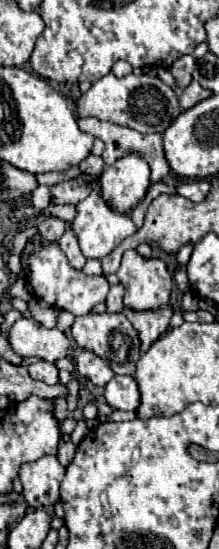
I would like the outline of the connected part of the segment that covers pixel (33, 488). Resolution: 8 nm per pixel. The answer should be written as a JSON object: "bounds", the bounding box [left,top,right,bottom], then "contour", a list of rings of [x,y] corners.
{"bounds":[19,456,65,508],"contour":[[[43,456],[31,464],[23,464],[19,480],[23,484],[23,496],[31,508],[51,508],[59,500],[59,484],[65,476],[65,468],[57,456]]]}

